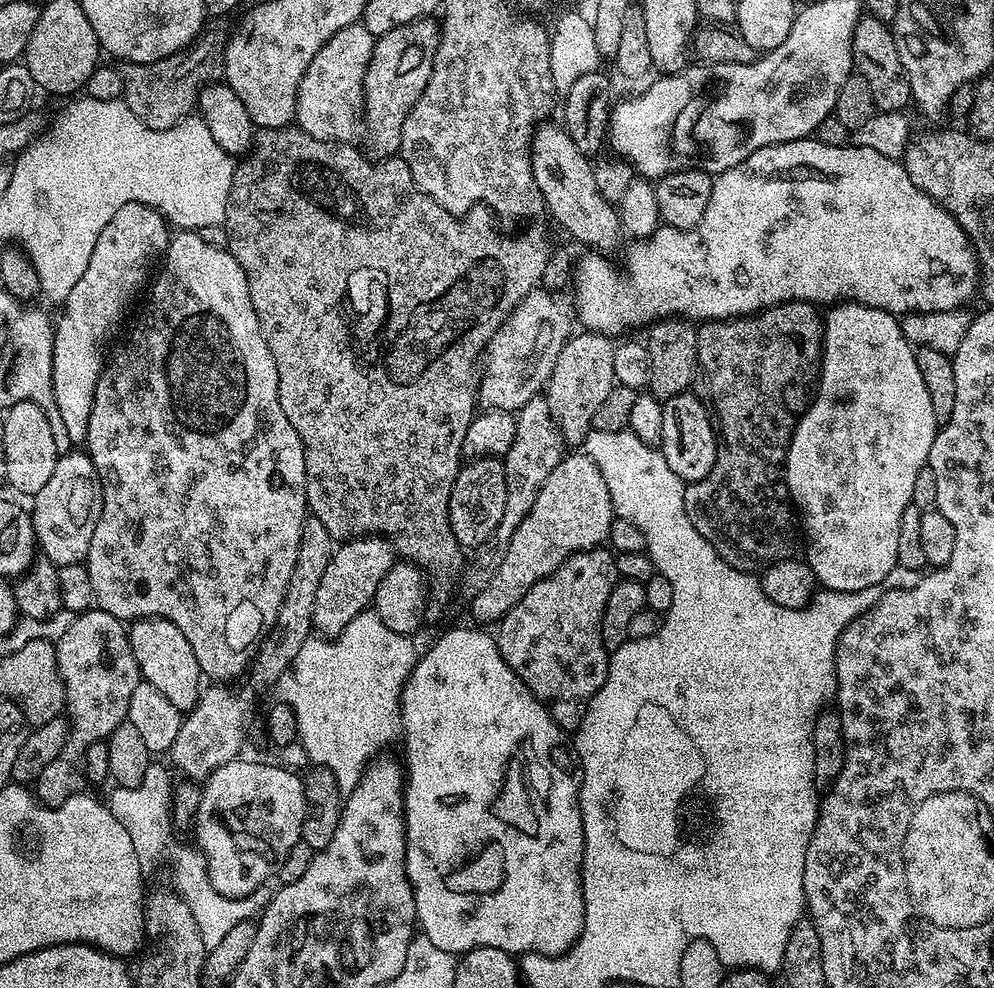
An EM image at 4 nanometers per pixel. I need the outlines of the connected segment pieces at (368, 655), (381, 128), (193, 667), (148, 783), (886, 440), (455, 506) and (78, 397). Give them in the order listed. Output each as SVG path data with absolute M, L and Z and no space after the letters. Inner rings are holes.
M365 610L358 613L354 618L354 622L350 622L350 626L346 626L346 630L342 630L342 634L338 634L334 638L311 638L309 639L298 656L294 658L291 669L284 672L279 681L275 684L275 691L278 693L279 699L286 701L294 710L295 717L298 721L297 739L303 744L309 761L317 767L328 768L335 776L338 782L338 788L341 795L347 796L354 790L354 786L361 780L361 774L364 773L367 764L378 754L400 730L400 691L404 689L404 683L408 681L408 675L412 673L412 667L416 665L418 659L418 651L412 645L413 637L411 635L403 636L398 634L398 630L390 630L390 626L386 626L386 622L382 622L382 618L375 610Z
M432 18L415 20L376 37L370 66L366 66L362 113L362 132L368 135L367 151L373 157L392 158L399 153L402 126L422 90L426 90L426 82L430 82L434 56L440 45L442 28L434 21Z
M150 616L131 621L128 628L130 650L134 650L134 662L138 662L143 683L152 684L162 698L167 698L181 714L192 711L199 702L202 693L202 673L190 642L182 635L182 630L174 622L162 619L161 616Z
M154 762L146 770L146 778L138 782L138 786L122 788L113 787L113 792L106 796L108 808L126 826L130 834L130 842L134 842L134 854L138 854L138 862L145 869L151 870L160 864L160 859L168 859L168 868L172 871L171 887L190 906L190 914L194 914L194 922L198 922L198 934L202 934L205 949L218 946L232 926L238 926L243 920L251 920L263 909L270 899L267 887L257 888L248 896L223 896L214 890L208 877L208 861L204 853L195 847L187 848L179 844L168 833L170 829L170 793L174 780L168 777L169 769L163 768L160 762ZM168 771L168 772L167 772Z
M837 302L827 309L822 316L824 322L824 350L820 357L820 378L814 392L814 399L806 411L797 419L796 428L792 432L792 440L788 443L788 453L784 459L784 483L788 486L788 494L795 511L804 515L804 532L808 535L808 556L806 563L816 576L816 583L821 589L829 592L857 592L866 590L866 586L883 584L886 574L898 565L898 526L902 522L902 514L906 506L912 503L914 482L918 479L918 470L928 463L930 446L934 442L938 425L934 418L934 406L930 402L930 394L926 390L926 382L922 382L922 373L918 370L918 362L913 345L904 337L900 328L900 320L891 312L883 312L865 304L855 302Z
M495 456L472 458L461 467L454 490L448 499L450 528L458 538L461 549L475 550L496 533L502 514L506 514L506 470L503 459Z
M143 202L127 204L106 222L106 230L98 234L98 246L90 254L90 266L86 266L82 278L65 298L59 309L60 320L55 321L54 358L52 359L52 385L56 406L64 432L80 446L87 441L90 426L90 410L94 407L94 390L98 378L104 373L106 355L104 343L112 327L124 316L128 303L136 291L149 279L152 260L159 261L170 239L170 225L154 208Z

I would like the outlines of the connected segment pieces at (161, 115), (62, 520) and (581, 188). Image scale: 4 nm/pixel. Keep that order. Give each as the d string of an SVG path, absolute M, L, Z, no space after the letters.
M212 18L206 24L206 37L195 41L182 52L176 52L172 56L162 58L158 62L149 64L129 64L127 62L119 65L120 73L124 79L124 103L130 106L130 110L150 130L170 130L178 122L189 119L197 111L200 90L209 82L216 82L224 75L224 48L228 44L230 35L229 21L224 18Z
M66 451L59 457L54 474L42 490L31 497L30 515L39 551L57 568L82 564L88 559L90 538L102 514L104 484L87 451Z
M545 122L537 128L532 136L532 169L534 170L534 180L538 182L540 193L544 199L544 205L547 213L553 216L566 231L573 241L579 241L581 245L591 246L601 253L611 253L611 248L616 248L620 244L622 237L622 225L620 222L620 213L613 206L613 203L604 200L599 193L598 185L595 181L596 168L593 161L587 156L583 156L574 146L570 134L559 123Z

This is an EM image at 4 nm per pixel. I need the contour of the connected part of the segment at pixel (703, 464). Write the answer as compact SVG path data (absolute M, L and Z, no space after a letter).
M687 390L663 401L662 442L658 446L666 458L666 466L670 466L670 470L674 470L674 474L678 474L678 478L685 482L706 478L716 457L716 429L708 405L699 395L691 394Z

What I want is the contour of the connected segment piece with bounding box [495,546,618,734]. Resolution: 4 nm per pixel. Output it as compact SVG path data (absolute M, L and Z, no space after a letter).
M601 546L576 552L548 577L533 586L516 605L499 621L500 632L495 633L496 645L502 658L526 682L526 686L546 706L554 722L565 733L575 733L588 709L588 703L598 694L602 682L606 682L609 653L602 642L602 614L606 610L606 598L616 585L616 558L607 547Z

